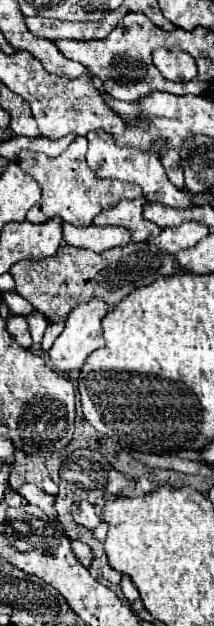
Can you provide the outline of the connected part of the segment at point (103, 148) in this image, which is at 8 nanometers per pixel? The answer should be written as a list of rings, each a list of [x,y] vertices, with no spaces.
[[[88,132],[88,152],[86,152],[86,162],[88,166],[96,172],[96,176],[100,178],[116,178],[122,182],[136,182],[138,186],[142,186],[144,190],[144,198],[152,200],[152,202],[160,202],[166,206],[174,206],[174,208],[192,208],[192,198],[186,192],[180,192],[168,178],[166,172],[162,168],[162,164],[158,162],[158,152],[162,142],[158,142],[154,146],[152,152],[138,152],[132,148],[120,148],[116,142],[112,142],[112,136],[104,134],[104,132]]]

